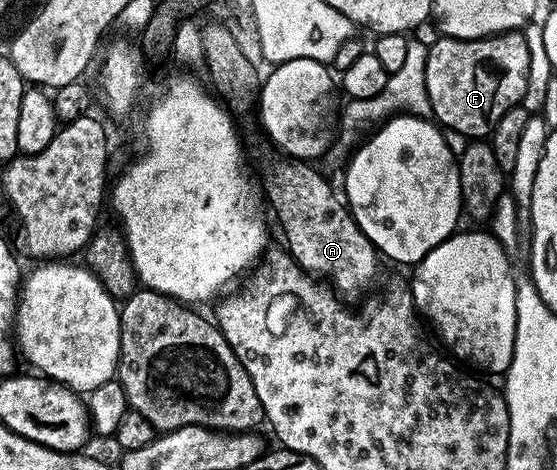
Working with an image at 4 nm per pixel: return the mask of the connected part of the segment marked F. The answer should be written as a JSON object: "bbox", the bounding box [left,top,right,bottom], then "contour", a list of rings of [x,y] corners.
{"bbox":[426,32,530,139],"contour":[[[523,32],[500,33],[497,37],[483,37],[477,41],[463,41],[441,35],[434,44],[428,46],[426,59],[426,91],[429,92],[431,116],[445,130],[468,137],[464,139],[484,139],[514,106],[521,104],[526,95],[527,77],[530,71],[530,53]]]}

